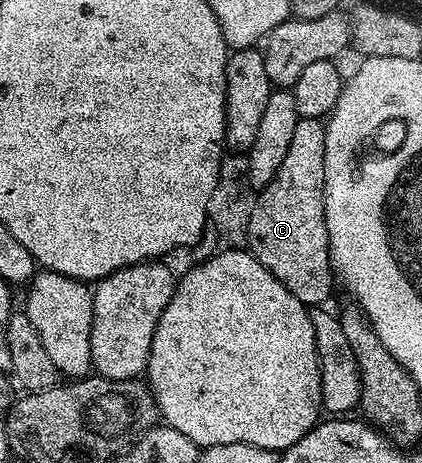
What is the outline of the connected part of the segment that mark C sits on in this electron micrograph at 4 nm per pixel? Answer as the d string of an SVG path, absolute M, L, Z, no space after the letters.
M299 118L292 144L288 144L288 152L276 176L268 180L263 190L257 191L254 207L250 210L250 219L246 222L246 238L248 249L296 300L300 300L308 308L318 308L330 298L336 287L336 275L330 265L330 245L328 244L328 228L326 227L326 209L324 200L324 136L326 127L316 118Z

